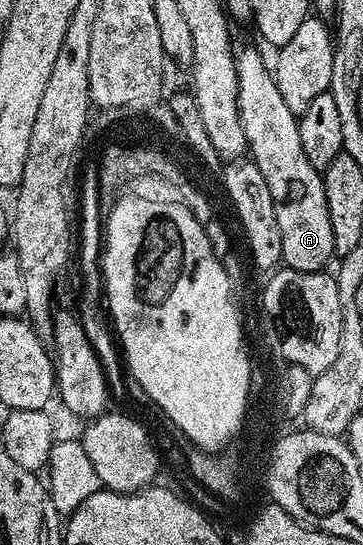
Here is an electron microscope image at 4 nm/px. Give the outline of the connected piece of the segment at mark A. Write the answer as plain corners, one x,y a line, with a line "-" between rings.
246,48
237,53
238,62
238,109
244,126
244,134
252,162
264,174
268,182
268,194
272,194
272,206
276,210
276,226
280,226
280,246
282,247
282,264
288,268
305,272
320,272
327,267
329,260
335,259
332,242
332,221
328,218
328,198
324,198
322,172
308,162
304,146
300,146
298,117
288,110
280,90
276,90
273,71
262,61
262,56
254,48

